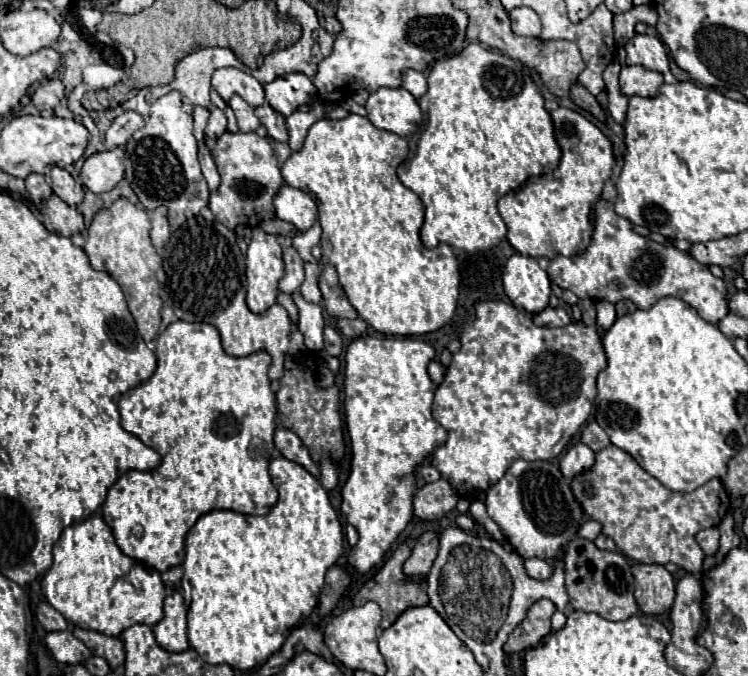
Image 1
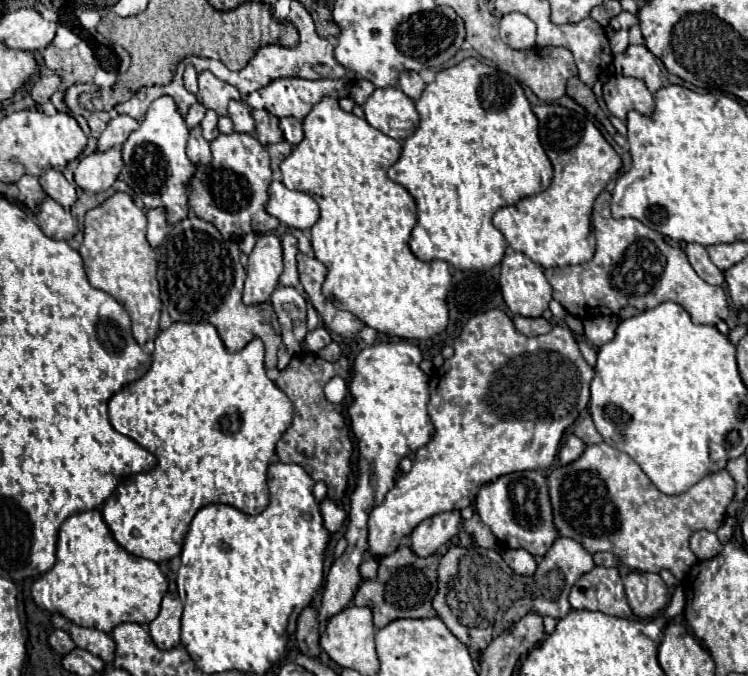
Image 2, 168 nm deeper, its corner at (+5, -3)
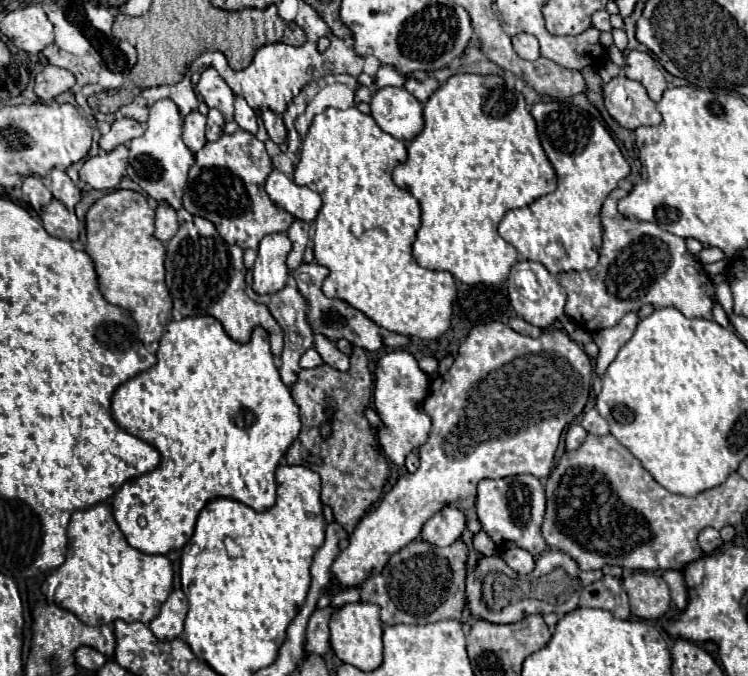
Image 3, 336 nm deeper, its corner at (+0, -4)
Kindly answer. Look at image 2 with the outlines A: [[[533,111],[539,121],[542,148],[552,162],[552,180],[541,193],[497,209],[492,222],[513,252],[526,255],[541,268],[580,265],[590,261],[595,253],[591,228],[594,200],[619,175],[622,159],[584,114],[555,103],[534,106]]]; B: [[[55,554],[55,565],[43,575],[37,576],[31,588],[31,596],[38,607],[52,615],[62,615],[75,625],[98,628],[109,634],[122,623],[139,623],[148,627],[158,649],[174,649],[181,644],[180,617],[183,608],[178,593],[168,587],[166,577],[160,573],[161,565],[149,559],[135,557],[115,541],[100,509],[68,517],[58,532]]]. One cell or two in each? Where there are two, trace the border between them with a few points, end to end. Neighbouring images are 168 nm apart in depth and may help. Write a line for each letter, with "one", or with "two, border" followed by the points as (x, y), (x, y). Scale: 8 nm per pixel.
A: one
B: two, border (170, 590), (161, 598), (157, 615), (148, 626)

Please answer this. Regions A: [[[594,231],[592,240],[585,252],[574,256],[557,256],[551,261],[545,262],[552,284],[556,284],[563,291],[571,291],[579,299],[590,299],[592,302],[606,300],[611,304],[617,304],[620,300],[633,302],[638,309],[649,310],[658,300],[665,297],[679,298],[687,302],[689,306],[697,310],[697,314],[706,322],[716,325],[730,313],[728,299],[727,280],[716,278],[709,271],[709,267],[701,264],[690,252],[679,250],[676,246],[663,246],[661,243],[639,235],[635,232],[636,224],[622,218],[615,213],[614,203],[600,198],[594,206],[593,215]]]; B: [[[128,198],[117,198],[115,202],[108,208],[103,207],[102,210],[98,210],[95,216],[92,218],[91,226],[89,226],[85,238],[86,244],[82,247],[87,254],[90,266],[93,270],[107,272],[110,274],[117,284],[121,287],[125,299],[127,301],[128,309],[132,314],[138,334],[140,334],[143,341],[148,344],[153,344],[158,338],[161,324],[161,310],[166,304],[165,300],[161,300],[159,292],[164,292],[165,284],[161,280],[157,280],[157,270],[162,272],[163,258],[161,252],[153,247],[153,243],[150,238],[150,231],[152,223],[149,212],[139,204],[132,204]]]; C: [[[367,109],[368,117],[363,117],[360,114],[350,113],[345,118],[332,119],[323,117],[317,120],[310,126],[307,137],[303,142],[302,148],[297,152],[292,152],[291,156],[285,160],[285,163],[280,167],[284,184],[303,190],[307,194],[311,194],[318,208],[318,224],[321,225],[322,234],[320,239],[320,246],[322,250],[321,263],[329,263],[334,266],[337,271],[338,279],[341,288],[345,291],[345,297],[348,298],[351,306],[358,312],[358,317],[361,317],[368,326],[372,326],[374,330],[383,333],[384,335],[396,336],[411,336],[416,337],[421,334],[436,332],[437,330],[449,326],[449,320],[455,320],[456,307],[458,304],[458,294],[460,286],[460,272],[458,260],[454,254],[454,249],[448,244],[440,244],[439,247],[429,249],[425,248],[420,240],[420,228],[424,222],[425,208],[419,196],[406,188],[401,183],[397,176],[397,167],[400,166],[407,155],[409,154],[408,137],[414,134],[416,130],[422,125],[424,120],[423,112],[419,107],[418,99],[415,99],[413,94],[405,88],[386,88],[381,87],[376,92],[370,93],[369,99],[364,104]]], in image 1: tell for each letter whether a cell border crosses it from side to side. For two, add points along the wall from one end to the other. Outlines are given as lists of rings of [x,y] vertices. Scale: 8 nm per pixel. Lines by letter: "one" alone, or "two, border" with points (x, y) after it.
A: one
B: one
C: two, border (368, 116), (368, 119), (380, 129), (392, 131), (406, 138)

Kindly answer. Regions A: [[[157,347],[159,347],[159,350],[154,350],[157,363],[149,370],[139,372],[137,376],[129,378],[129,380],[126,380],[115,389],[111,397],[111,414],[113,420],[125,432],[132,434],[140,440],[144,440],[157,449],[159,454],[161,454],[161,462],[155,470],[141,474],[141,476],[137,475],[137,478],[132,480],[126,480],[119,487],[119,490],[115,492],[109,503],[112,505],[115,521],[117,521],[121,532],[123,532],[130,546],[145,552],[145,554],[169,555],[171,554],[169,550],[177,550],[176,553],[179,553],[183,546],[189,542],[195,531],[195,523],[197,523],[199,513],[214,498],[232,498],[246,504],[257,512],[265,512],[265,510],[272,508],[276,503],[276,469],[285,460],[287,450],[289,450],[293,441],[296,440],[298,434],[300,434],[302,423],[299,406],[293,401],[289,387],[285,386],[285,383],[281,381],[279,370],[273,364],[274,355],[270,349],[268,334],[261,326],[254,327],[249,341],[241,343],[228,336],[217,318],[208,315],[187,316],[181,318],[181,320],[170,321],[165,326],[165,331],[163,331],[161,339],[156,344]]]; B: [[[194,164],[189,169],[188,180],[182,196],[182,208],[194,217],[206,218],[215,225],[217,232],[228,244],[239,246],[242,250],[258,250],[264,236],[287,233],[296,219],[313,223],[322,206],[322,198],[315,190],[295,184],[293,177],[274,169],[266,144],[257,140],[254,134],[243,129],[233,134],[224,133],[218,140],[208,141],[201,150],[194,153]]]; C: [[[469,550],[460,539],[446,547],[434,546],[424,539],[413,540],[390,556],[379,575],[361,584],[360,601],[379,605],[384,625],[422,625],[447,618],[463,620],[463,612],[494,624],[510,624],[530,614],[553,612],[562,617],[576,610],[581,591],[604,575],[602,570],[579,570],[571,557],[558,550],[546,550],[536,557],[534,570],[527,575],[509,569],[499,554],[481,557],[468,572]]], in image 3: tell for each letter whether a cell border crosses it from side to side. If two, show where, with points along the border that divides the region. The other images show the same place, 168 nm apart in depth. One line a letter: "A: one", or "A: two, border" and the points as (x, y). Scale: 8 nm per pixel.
A: one
B: two, border (273, 168), (266, 177), (264, 190), (274, 203), (296, 218)
C: two, border (468, 572), (465, 576), (464, 595), (467, 611)

